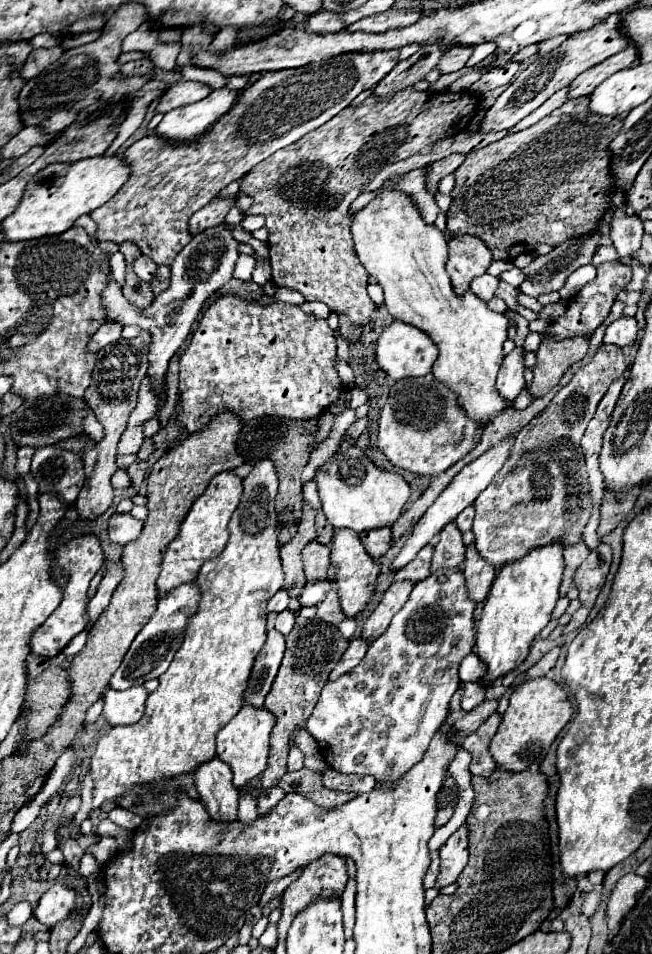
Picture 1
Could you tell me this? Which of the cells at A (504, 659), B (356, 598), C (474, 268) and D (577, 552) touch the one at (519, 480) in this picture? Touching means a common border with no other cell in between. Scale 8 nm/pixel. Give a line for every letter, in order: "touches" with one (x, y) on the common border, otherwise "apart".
A: touches (529, 550)
B: apart
C: apart
D: touches (573, 544)

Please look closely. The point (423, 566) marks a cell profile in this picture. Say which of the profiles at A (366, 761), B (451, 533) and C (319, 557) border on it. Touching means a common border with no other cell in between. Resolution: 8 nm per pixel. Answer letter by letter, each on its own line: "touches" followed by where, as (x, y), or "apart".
A: touches (423, 580)
B: touches (430, 559)
C: apart

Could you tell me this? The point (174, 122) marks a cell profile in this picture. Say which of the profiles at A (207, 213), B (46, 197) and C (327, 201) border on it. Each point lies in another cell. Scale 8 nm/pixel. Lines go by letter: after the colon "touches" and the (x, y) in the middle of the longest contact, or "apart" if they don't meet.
A: apart
B: apart
C: apart

